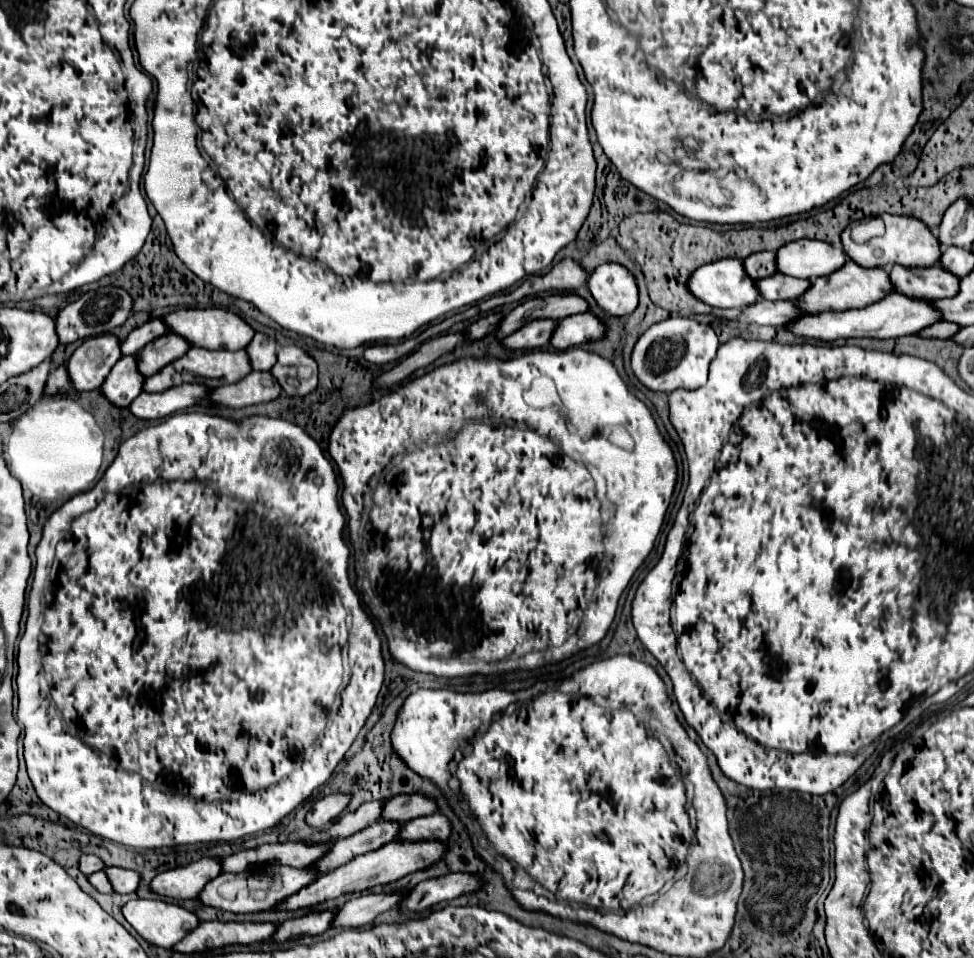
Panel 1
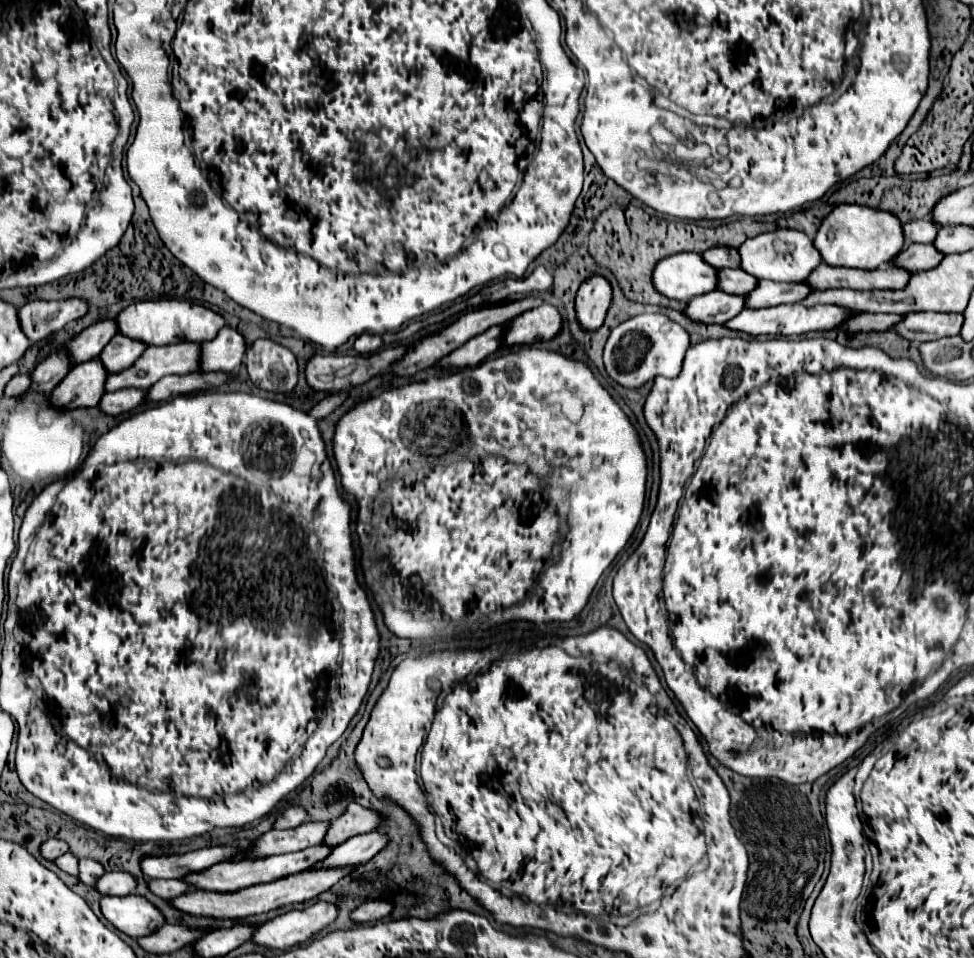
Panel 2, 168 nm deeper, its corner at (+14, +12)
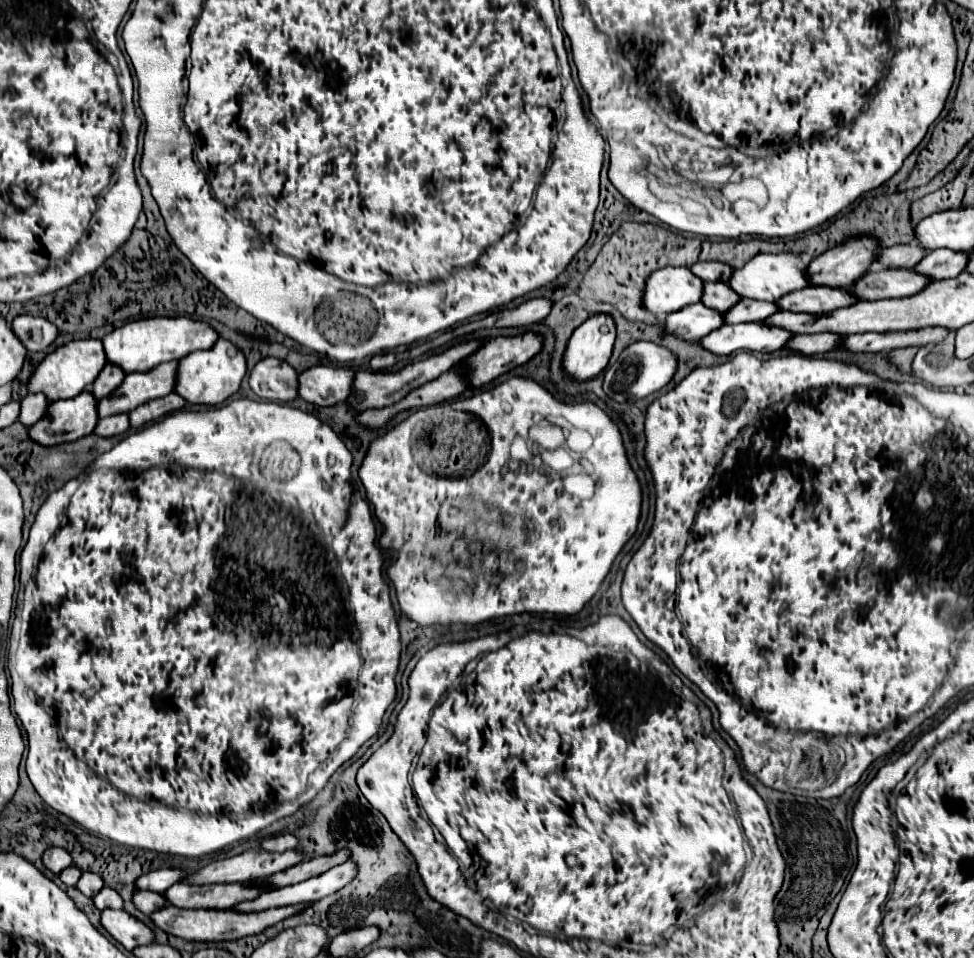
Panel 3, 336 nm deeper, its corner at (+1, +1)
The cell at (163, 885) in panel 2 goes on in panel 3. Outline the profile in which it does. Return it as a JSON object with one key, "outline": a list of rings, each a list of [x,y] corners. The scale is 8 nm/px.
{"outline":[[[136,889],[136,891],[134,891],[134,897],[132,897],[132,903],[136,905],[138,911],[150,915],[150,913],[154,913],[156,909],[162,909],[162,907],[166,905],[166,899],[164,899],[164,895],[160,895],[160,893]]]}

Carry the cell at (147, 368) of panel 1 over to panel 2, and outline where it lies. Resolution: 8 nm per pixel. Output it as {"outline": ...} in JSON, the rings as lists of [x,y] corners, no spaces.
{"outline":[[[117,334],[113,342],[105,346],[99,360],[103,362],[109,374],[115,374],[119,370],[129,368],[145,350],[147,350],[145,342],[137,342],[133,338],[125,338],[123,334]]]}

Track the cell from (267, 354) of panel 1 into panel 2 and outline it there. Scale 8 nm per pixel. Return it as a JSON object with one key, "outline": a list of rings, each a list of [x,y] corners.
{"outline":[[[225,326],[219,330],[215,340],[203,342],[201,350],[203,350],[203,356],[201,356],[203,372],[211,372],[211,370],[231,372],[241,366],[247,352],[247,342],[237,330]]]}

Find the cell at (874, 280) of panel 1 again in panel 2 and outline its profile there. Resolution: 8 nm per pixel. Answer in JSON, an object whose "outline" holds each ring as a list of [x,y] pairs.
{"outline":[[[759,282],[753,292],[747,294],[747,306],[749,308],[767,308],[767,306],[779,306],[779,304],[793,304],[801,302],[811,294],[809,286],[805,282]]]}

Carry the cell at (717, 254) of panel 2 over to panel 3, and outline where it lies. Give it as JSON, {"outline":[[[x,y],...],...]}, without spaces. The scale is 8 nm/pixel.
{"outline":[[[694,263],[690,271],[700,277],[702,281],[728,281],[732,275],[732,267],[722,265],[722,263]]]}

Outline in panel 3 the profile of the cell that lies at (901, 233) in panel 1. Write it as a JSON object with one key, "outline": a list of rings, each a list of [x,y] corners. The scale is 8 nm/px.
{"outline":[[[870,237],[848,239],[834,249],[828,249],[820,257],[808,263],[806,275],[810,285],[826,285],[848,289],[858,277],[864,275],[866,267],[876,259],[876,241]]]}

